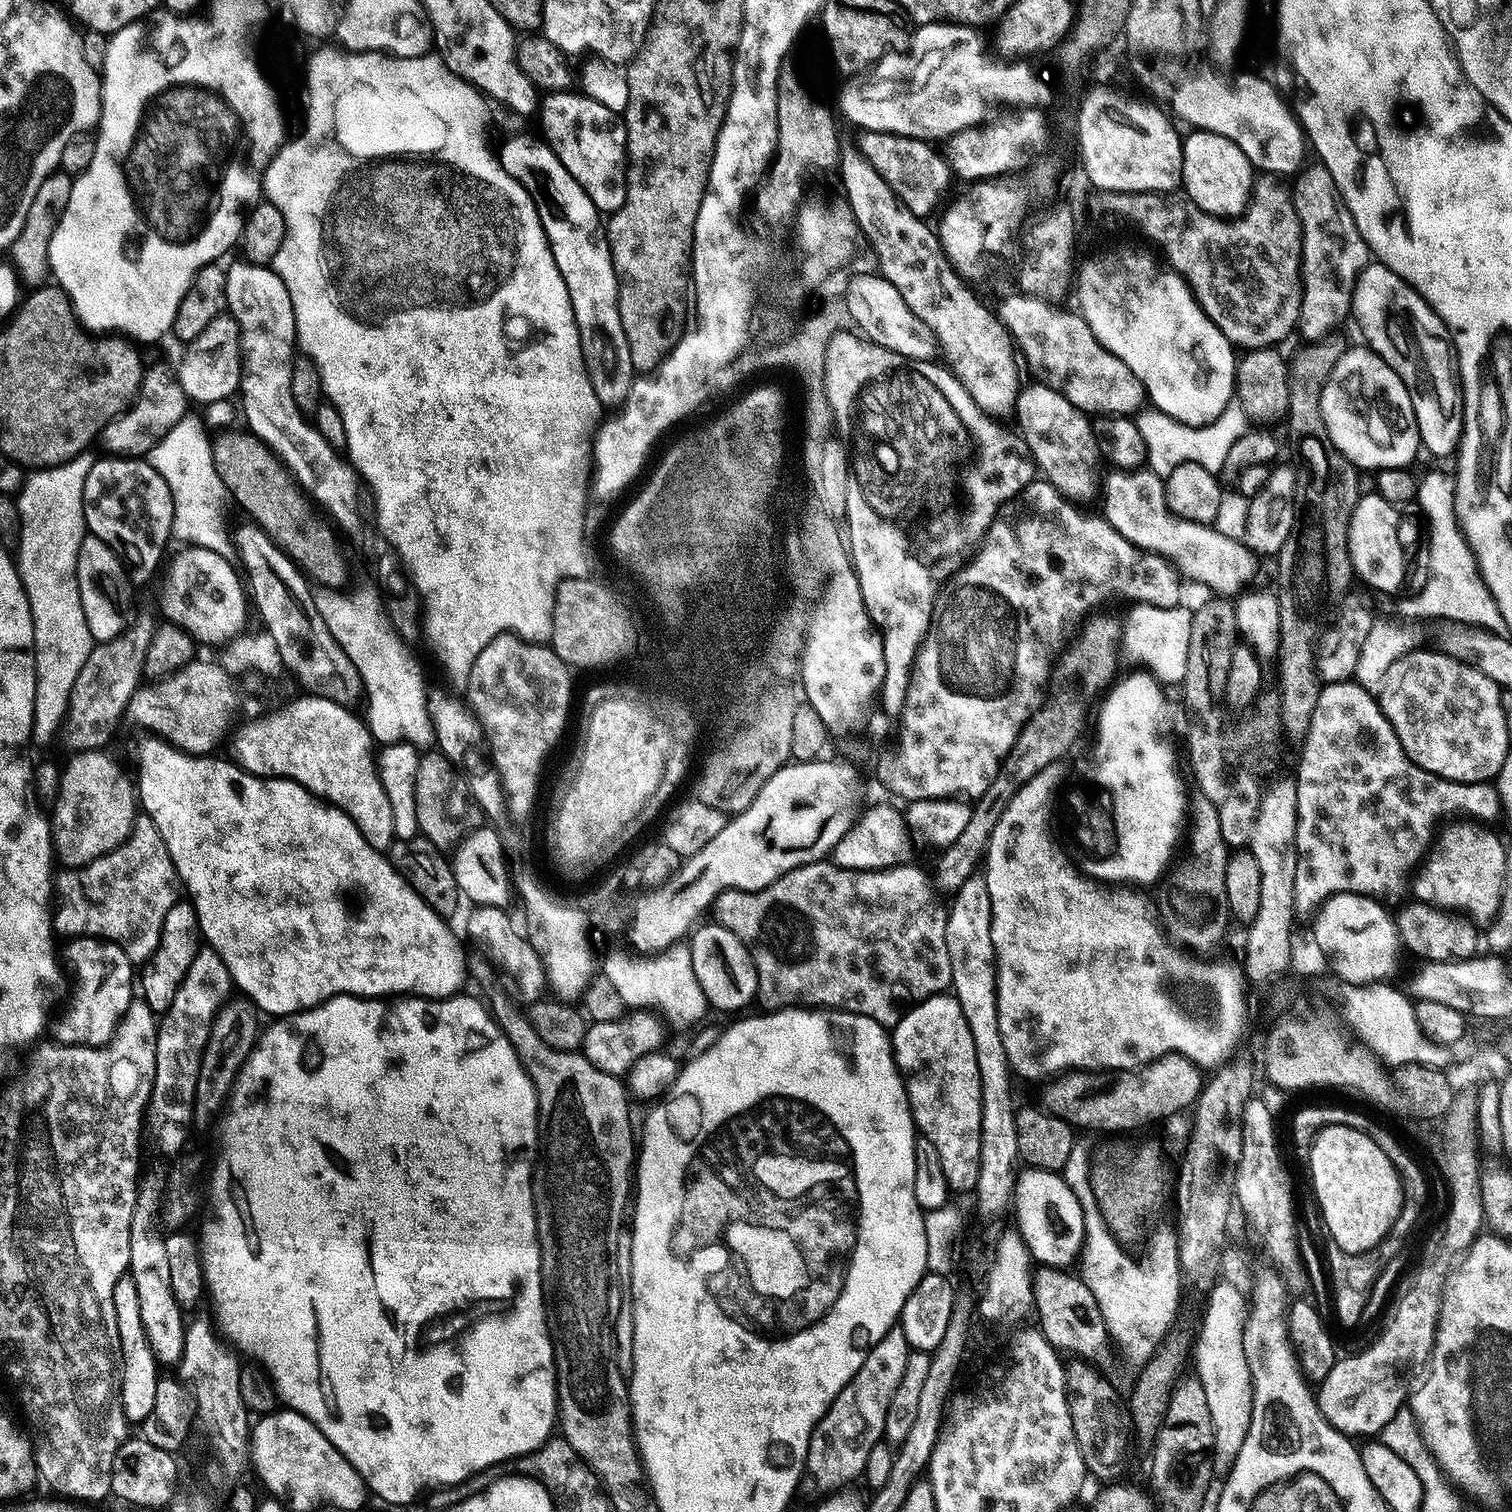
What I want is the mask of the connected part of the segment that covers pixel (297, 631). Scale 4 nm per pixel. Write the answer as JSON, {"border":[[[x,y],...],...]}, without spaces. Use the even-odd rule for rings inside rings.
{"border":[[[272,592],[272,600],[264,604],[264,612],[268,612],[268,620],[272,620],[272,629],[267,635],[278,646],[281,665],[292,671],[293,678],[304,687],[301,689],[305,693],[345,706],[361,702],[365,695],[363,680],[354,663],[343,653],[342,646],[334,642],[334,634],[326,630],[326,622],[322,622],[311,599],[295,599],[293,604],[288,604],[288,598],[284,592]]]}

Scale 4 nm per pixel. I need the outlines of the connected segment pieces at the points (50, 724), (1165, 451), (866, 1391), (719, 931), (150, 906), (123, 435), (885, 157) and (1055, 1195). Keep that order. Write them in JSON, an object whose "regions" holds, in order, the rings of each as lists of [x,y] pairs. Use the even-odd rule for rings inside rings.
{"regions":[[[[77,458],[59,464],[56,468],[36,470],[25,479],[15,501],[18,513],[20,553],[14,563],[20,574],[34,626],[34,714],[32,740],[44,744],[57,733],[68,715],[70,694],[86,658],[90,658],[94,641],[87,626],[82,599],[79,598],[78,566],[79,547],[86,535],[84,523],[84,483],[90,474],[93,461]]],[[[1235,402],[1227,404],[1217,420],[1211,420],[1210,423],[1199,426],[1183,424],[1180,420],[1174,420],[1171,416],[1155,410],[1141,411],[1138,423],[1142,438],[1148,443],[1150,449],[1151,471],[1161,478],[1170,475],[1179,464],[1186,462],[1194,462],[1213,474],[1223,473],[1226,454],[1234,446],[1234,442],[1242,438],[1250,428],[1248,415],[1244,413],[1242,406]]],[[[900,1327],[891,1328],[866,1354],[866,1362],[858,1366],[858,1374],[834,1398],[828,1413],[816,1423],[812,1431],[806,1472],[820,1488],[840,1490],[848,1484],[868,1464],[876,1443],[886,1436],[886,1410],[890,1410],[890,1398],[906,1374],[906,1358],[909,1354],[905,1334]]],[[[715,922],[697,927],[690,936],[694,974],[713,1009],[736,1012],[757,999],[756,964],[749,945],[742,943],[730,930]],[[692,938],[692,940],[691,940]]],[[[137,815],[132,832],[114,850],[89,864],[60,871],[54,876],[54,911],[50,916],[57,937],[95,938],[119,944],[133,962],[151,957],[160,944],[162,922],[166,922],[170,906],[178,902],[176,867],[151,816]]],[[[149,367],[140,383],[140,391],[131,408],[105,426],[102,433],[105,453],[116,458],[144,458],[155,444],[174,427],[177,422],[185,419],[190,401],[180,389],[179,383],[171,371],[164,368]]],[[[893,132],[859,133],[858,147],[861,155],[868,160],[883,180],[894,190],[897,198],[907,208],[921,218],[931,217],[940,195],[948,188],[950,169],[948,162],[939,154],[932,152],[933,148],[924,140],[916,140],[913,136],[899,136]]],[[[1025,1167],[1017,1175],[1014,1212],[1019,1236],[1033,1261],[1039,1265],[1066,1266],[1081,1251],[1085,1242],[1081,1199],[1076,1199],[1063,1175],[1041,1168]]]]}

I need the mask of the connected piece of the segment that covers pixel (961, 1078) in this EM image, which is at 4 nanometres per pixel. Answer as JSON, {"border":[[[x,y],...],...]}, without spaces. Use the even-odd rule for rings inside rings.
{"border":[[[941,994],[932,996],[928,1000],[922,1000],[911,1005],[912,1008],[901,1015],[895,1028],[891,1029],[890,1039],[892,1042],[892,1056],[896,1059],[896,1067],[900,1070],[900,1075],[904,1077],[904,1088],[908,1092],[908,1109],[912,1111],[912,1121],[916,1123],[916,1131],[919,1135],[925,1136],[938,1150],[938,1159],[942,1161],[942,1174],[946,1174],[946,1182],[953,1193],[968,1192],[975,1193],[978,1186],[979,1176],[979,1140],[980,1127],[982,1126],[982,1090],[980,1089],[980,1078],[978,1062],[975,1058],[974,1038],[971,1036],[970,1026],[963,1016],[962,1006],[952,994]]]}

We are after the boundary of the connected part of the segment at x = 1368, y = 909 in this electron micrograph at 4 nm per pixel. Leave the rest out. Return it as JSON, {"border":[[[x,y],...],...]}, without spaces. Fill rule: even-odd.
{"border":[[[1336,892],[1322,900],[1315,909],[1317,912],[1312,928],[1316,933],[1316,941],[1333,958],[1332,968],[1337,977],[1367,985],[1385,979],[1384,976],[1391,970],[1396,952],[1400,950],[1399,937],[1396,934],[1395,921],[1379,904],[1377,899],[1363,893]]]}

